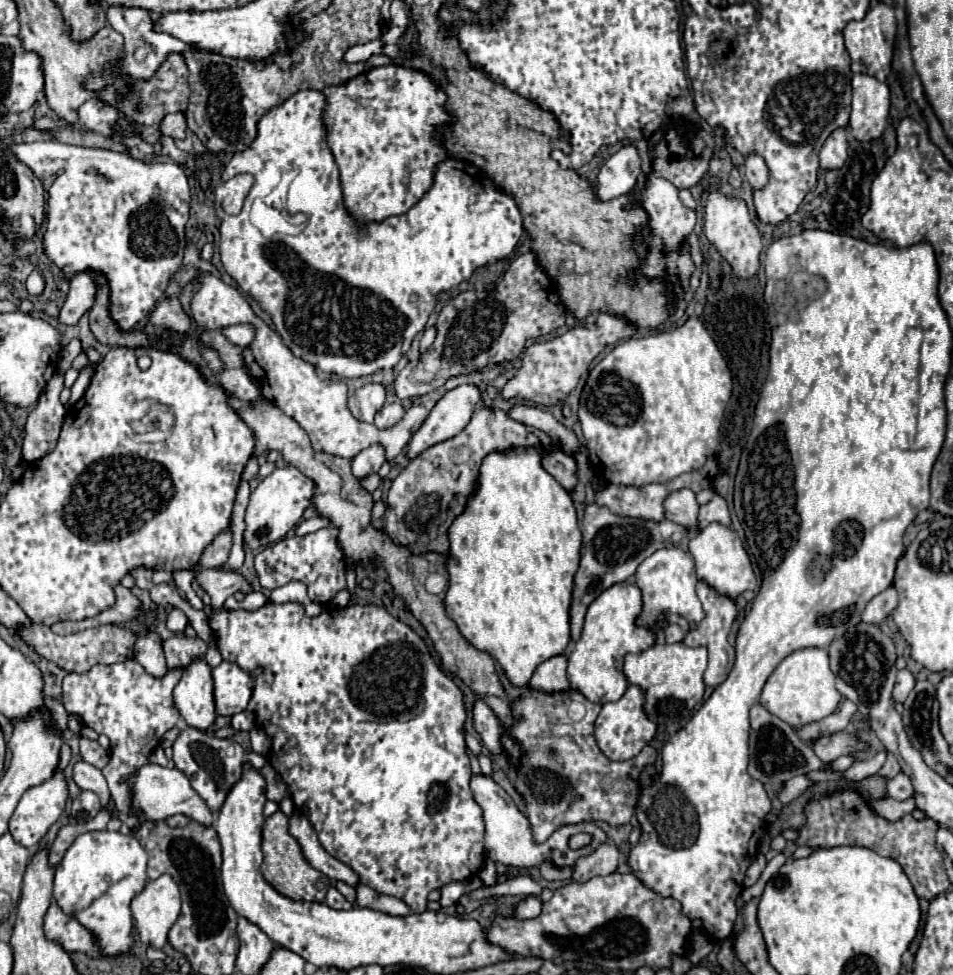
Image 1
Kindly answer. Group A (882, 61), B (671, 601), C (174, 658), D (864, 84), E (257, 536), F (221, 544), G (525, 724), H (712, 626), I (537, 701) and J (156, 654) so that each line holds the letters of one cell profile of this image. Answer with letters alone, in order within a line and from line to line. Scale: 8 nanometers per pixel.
A
B
C
D
E
F
G I
H
J

